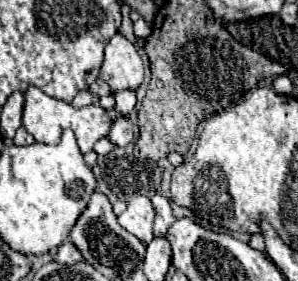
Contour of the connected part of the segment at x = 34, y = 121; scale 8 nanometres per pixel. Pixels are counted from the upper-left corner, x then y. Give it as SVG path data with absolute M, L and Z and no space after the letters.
M28 87L24 91L24 109L22 109L22 127L38 141L38 143L46 143L46 145L56 145L60 141L62 129L72 129L78 141L78 147L82 153L92 151L94 143L100 137L106 137L112 125L112 117L106 109L102 109L100 105L88 105L88 107L74 107L72 103L54 99L46 93L42 93L38 87Z

